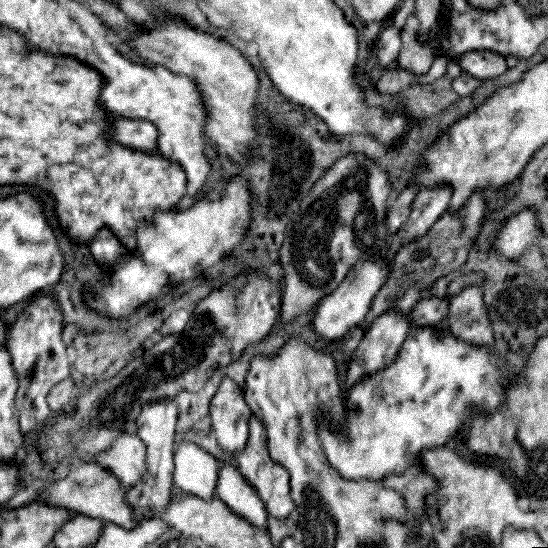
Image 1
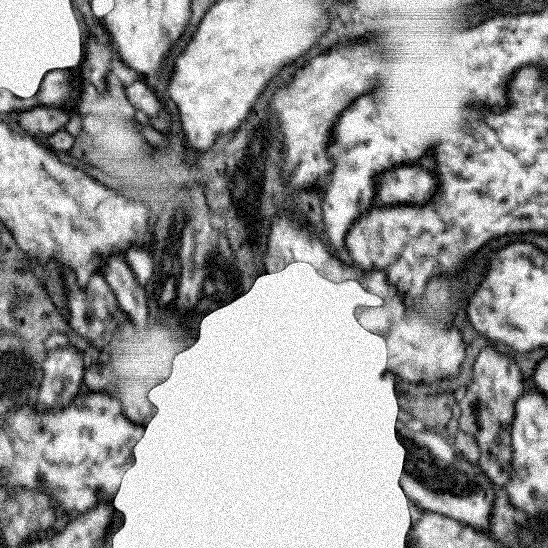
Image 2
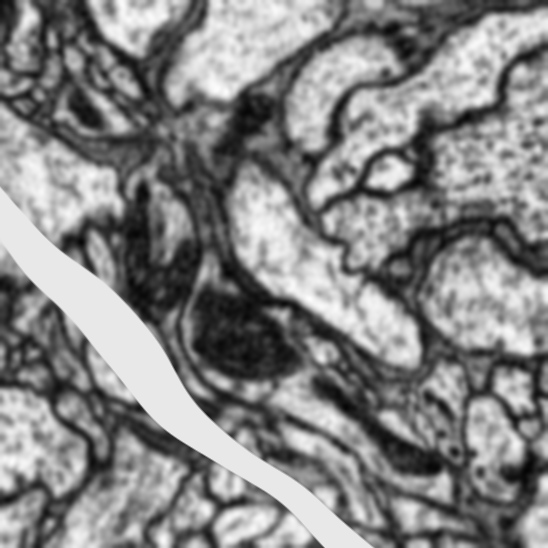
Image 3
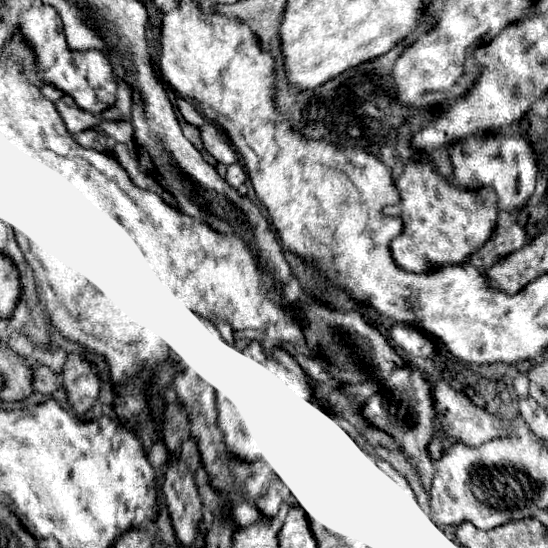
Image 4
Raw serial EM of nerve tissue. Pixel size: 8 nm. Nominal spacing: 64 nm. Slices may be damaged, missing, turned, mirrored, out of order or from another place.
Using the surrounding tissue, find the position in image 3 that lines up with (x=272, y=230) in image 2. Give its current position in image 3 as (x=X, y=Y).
(x=244, y=198)

